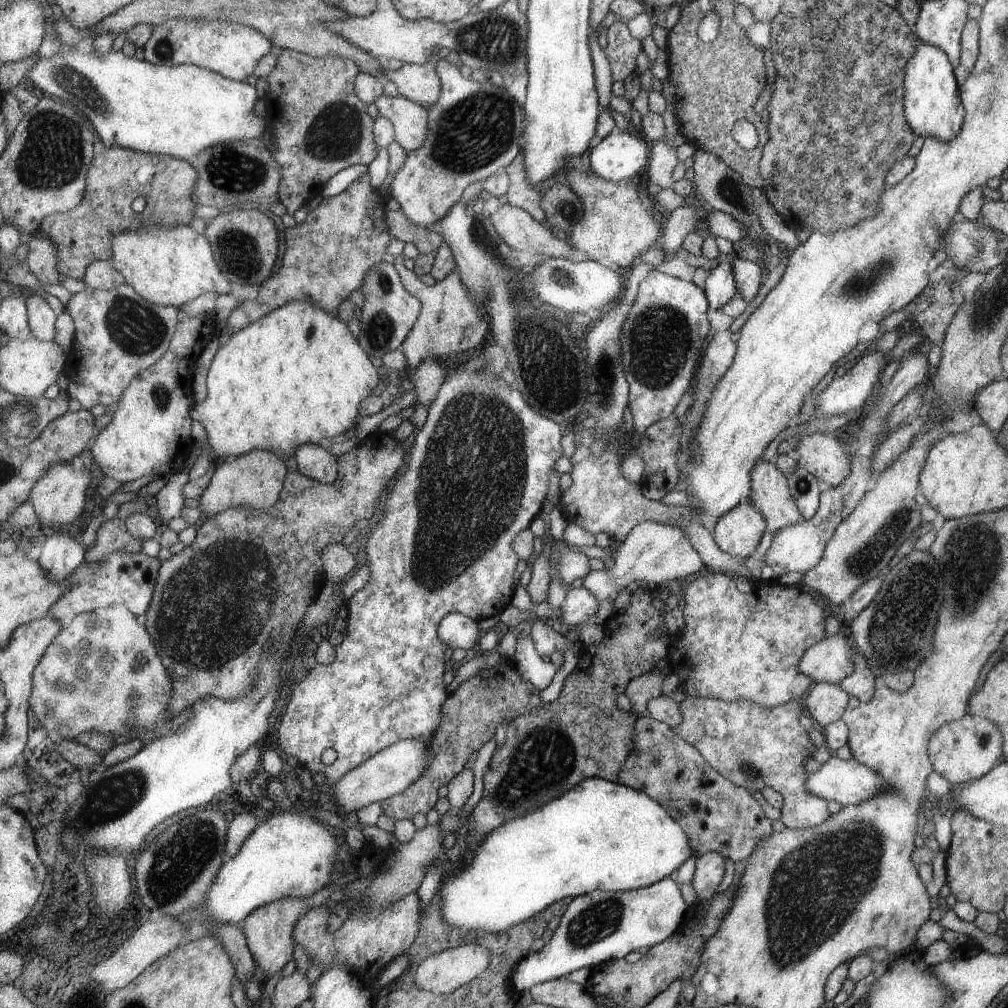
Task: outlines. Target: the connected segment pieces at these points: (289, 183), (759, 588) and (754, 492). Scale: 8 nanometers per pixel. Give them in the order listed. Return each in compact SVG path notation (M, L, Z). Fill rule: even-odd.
M283 49L281 54L278 54L275 58L276 64L274 68L265 76L268 92L265 92L262 98L265 102L266 110L264 120L267 120L267 131L273 136L273 141L276 144L275 150L273 151L275 152L274 160L278 162L279 168L281 169L281 179L278 185L278 202L283 205L286 214L292 216L295 210L302 205L306 205L310 199L318 195L323 184L325 184L333 174L352 165L367 166L367 164L375 158L375 154L377 154L379 149L373 140L374 121L367 115L367 106L361 100L358 100L357 94L354 93L354 80L358 77L360 71L353 60L341 58L341 56L323 56L323 58L318 58L291 51L290 49Z
M710 571L707 576L693 579L683 592L683 628L668 640L665 658L669 672L679 678L679 690L689 696L715 698L727 703L749 700L761 708L773 708L792 699L802 699L814 681L811 676L800 672L798 666L807 650L826 636L823 610L813 604L807 590L797 590L797 585L781 586L775 580L760 579L751 582L749 592L739 592L734 578L733 574Z
M759 459L758 463L754 465L754 469L750 475L750 491L745 500L766 517L767 531L771 534L779 531L779 528L798 524L803 521L802 514L799 513L787 488L786 475L773 462L764 462Z

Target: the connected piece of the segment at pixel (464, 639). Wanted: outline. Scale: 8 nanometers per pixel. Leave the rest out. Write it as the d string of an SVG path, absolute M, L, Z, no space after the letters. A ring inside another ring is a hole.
M457 612L447 615L437 627L437 637L447 646L469 650L476 648L481 632L477 630L477 621Z

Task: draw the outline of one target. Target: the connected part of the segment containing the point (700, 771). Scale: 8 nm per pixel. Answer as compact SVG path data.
M642 714L634 724L634 740L634 750L622 764L617 783L626 785L636 792L645 793L647 797L657 801L682 826L690 848L696 856L715 851L732 862L747 860L759 848L762 840L772 835L771 822L761 809L761 804L755 798L751 798L749 792L726 780L693 745L683 741L669 725Z

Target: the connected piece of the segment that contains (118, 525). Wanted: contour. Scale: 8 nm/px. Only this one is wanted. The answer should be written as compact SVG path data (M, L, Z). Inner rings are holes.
M113 517L97 530L97 542L88 548L85 562L101 562L115 552L139 553L143 542L141 538L131 536L124 520Z

